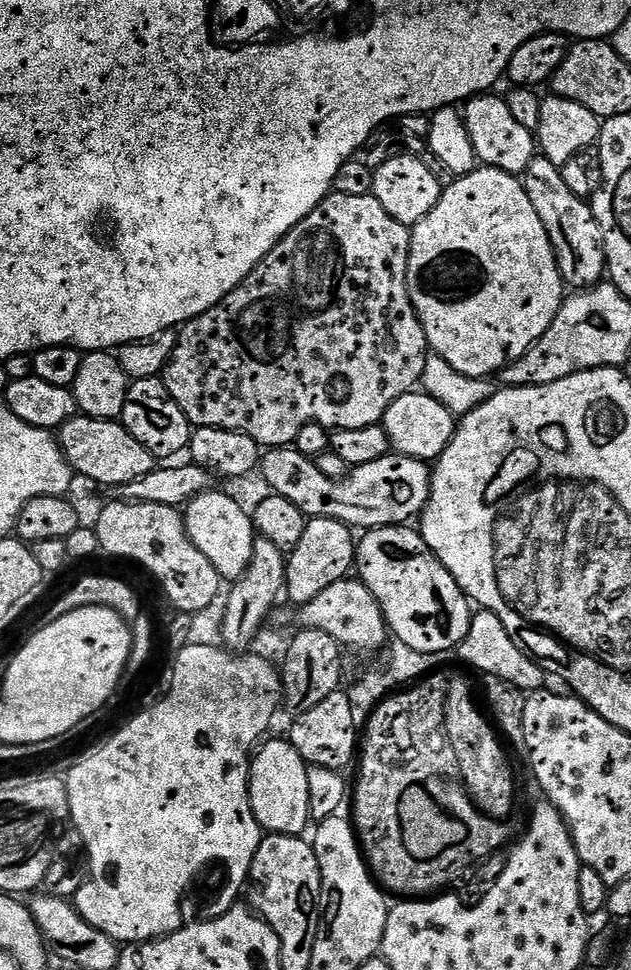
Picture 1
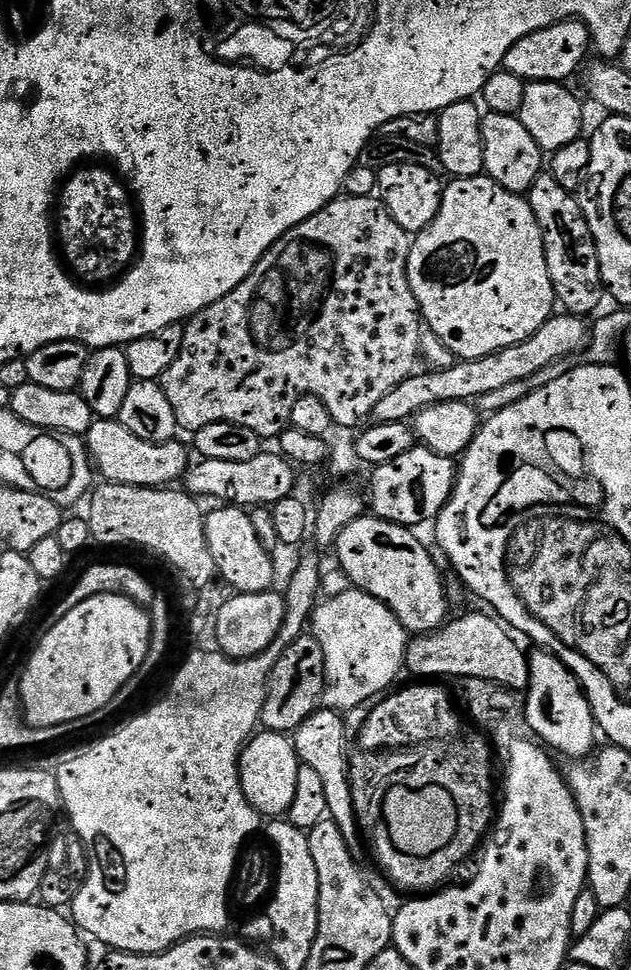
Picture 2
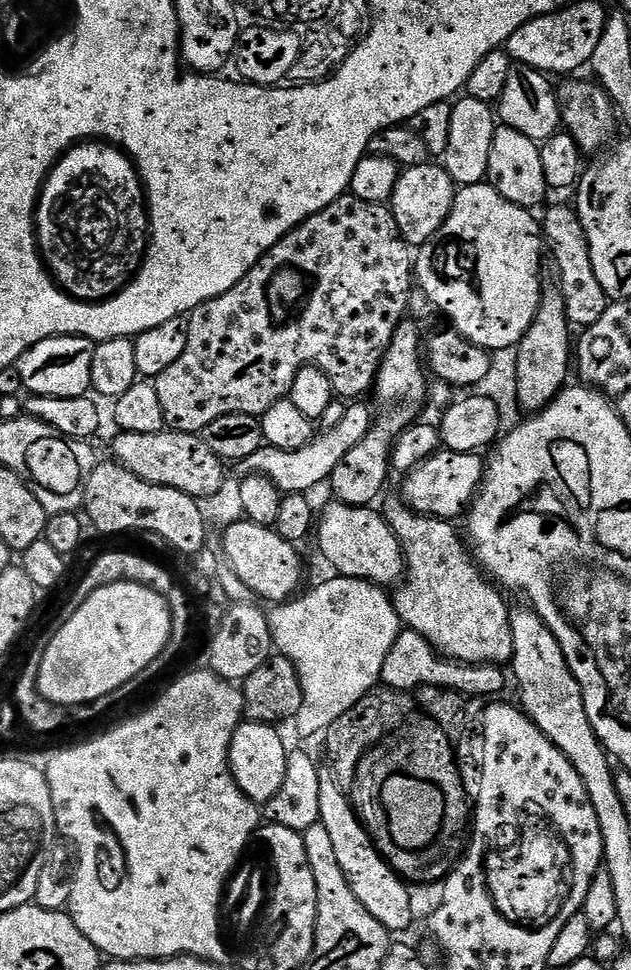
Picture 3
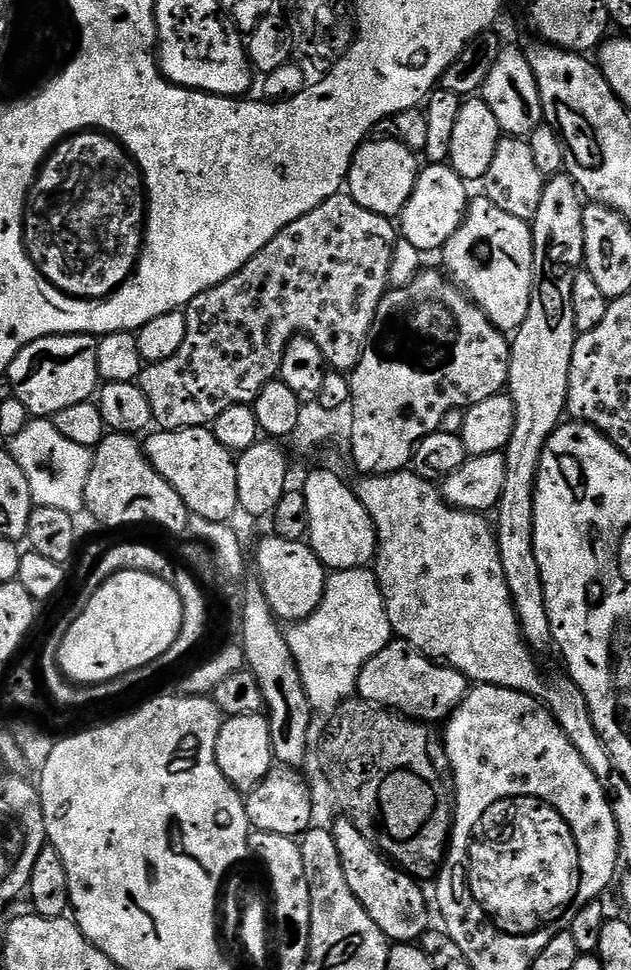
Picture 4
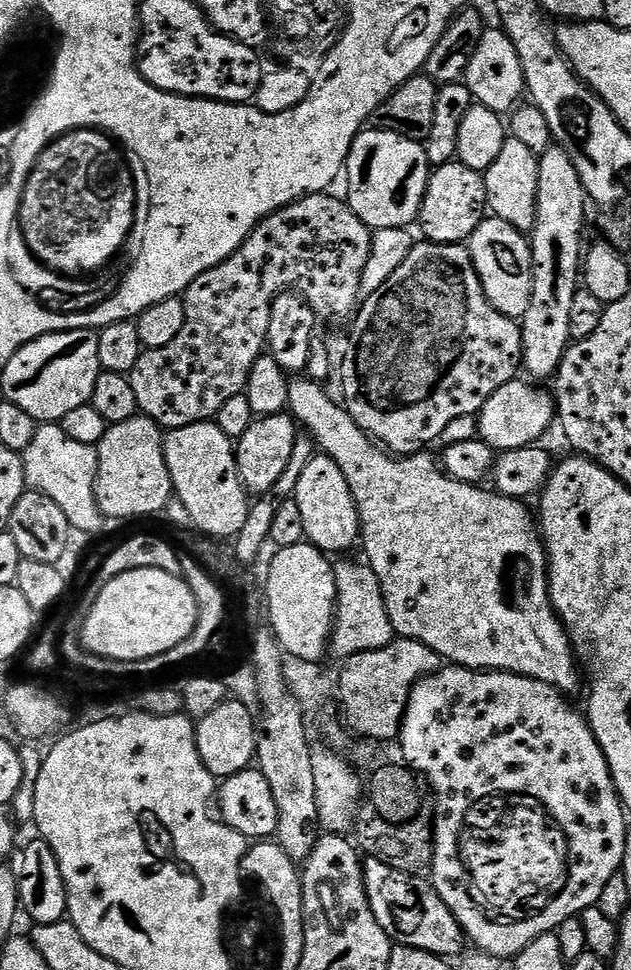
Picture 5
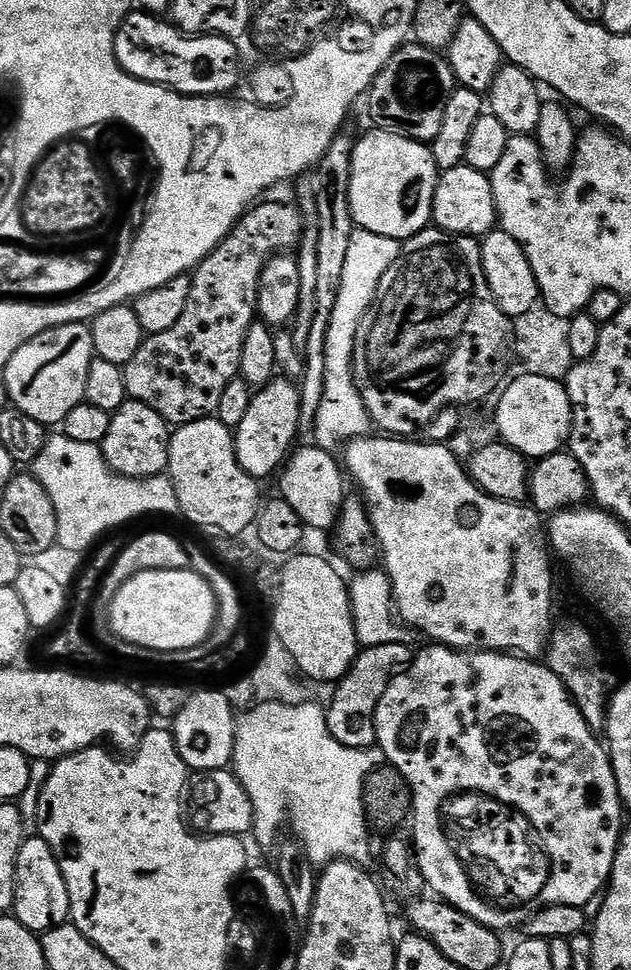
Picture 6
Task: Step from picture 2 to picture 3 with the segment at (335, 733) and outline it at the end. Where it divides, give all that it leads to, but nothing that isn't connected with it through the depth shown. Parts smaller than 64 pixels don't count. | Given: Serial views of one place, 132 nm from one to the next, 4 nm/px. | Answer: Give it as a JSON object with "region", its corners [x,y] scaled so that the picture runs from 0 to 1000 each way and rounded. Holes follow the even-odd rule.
{"region":[[[509,795],[504,815],[507,848],[517,852],[517,857],[523,860],[529,880],[536,884],[536,893],[542,893],[548,909],[555,909],[561,926],[567,926],[567,930],[574,930],[574,934],[580,934],[580,938],[586,938],[586,942],[593,942],[593,946],[599,946],[599,951],[605,951],[605,955],[618,963],[643,960],[653,953],[653,924],[647,921],[648,912],[628,902],[613,887],[602,881],[553,818],[540,811],[525,795]]]}

